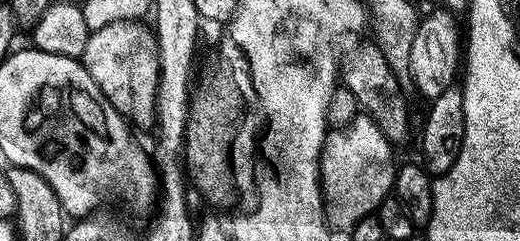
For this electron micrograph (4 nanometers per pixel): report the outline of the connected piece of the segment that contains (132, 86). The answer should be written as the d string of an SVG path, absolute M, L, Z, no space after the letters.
M137 19L116 21L110 25L104 25L101 29L92 30L87 47L79 60L91 75L91 79L95 79L99 91L103 91L105 98L121 112L122 117L131 118L136 128L138 125L141 129L152 130L157 115L157 82L161 80L161 65L157 62L157 38L154 30L144 29L139 22L140 20Z

